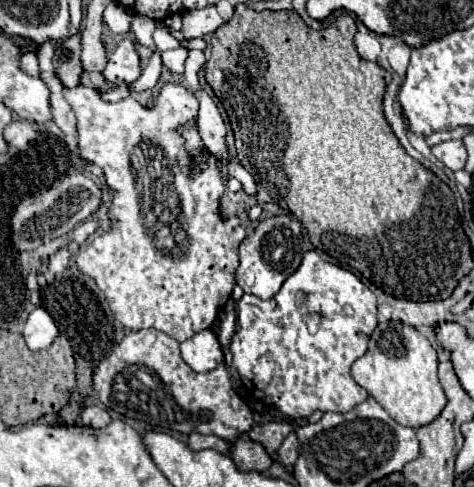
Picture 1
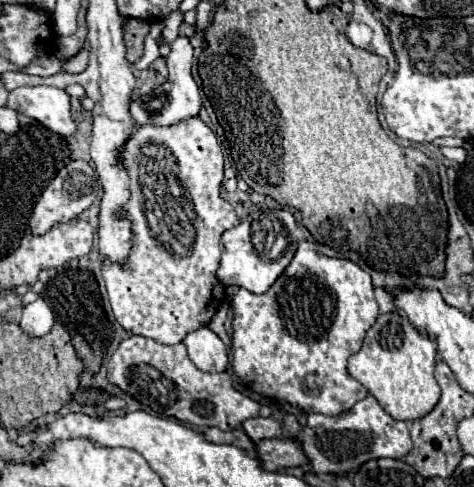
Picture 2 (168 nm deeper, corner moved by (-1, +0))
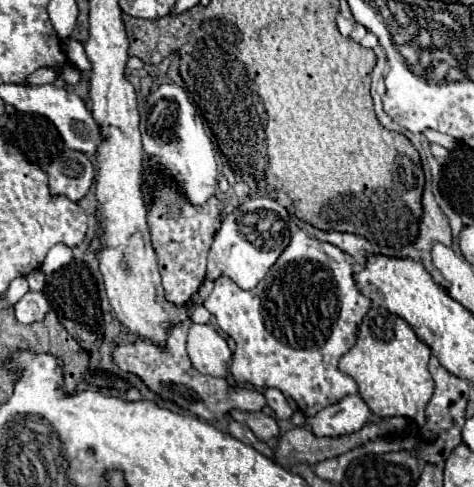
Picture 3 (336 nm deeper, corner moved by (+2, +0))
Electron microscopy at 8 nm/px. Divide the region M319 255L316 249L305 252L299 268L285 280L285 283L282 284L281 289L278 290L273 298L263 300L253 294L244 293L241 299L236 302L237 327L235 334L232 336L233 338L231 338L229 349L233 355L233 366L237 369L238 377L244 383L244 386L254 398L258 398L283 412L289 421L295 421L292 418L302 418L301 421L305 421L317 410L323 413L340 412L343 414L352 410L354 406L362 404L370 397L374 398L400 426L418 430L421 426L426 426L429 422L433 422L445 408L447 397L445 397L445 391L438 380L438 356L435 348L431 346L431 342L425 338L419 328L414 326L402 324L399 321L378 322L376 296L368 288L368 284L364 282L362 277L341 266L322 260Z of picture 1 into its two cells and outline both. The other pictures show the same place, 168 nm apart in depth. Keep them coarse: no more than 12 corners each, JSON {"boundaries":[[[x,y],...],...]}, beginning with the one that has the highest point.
{"boundaries":[[[305,252],[244,293],[229,346],[254,398],[305,421],[367,390],[378,302]],[[378,322],[350,373],[400,426],[447,397],[419,328]]]}

